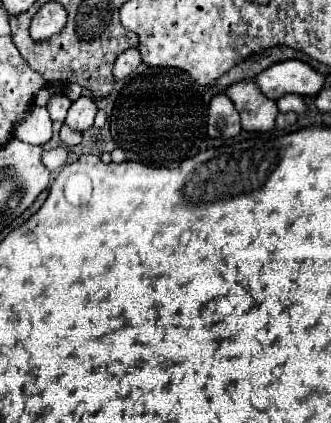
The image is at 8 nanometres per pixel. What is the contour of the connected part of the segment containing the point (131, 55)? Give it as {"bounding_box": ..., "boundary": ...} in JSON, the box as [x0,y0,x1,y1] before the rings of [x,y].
{"bounding_box":[113,48,141,80],"boundary":[[[129,48],[129,50],[125,50],[125,52],[119,54],[117,60],[115,60],[115,66],[113,66],[113,78],[115,78],[115,80],[123,80],[123,78],[127,78],[139,64],[141,64],[139,50],[137,50],[137,48]]]}

